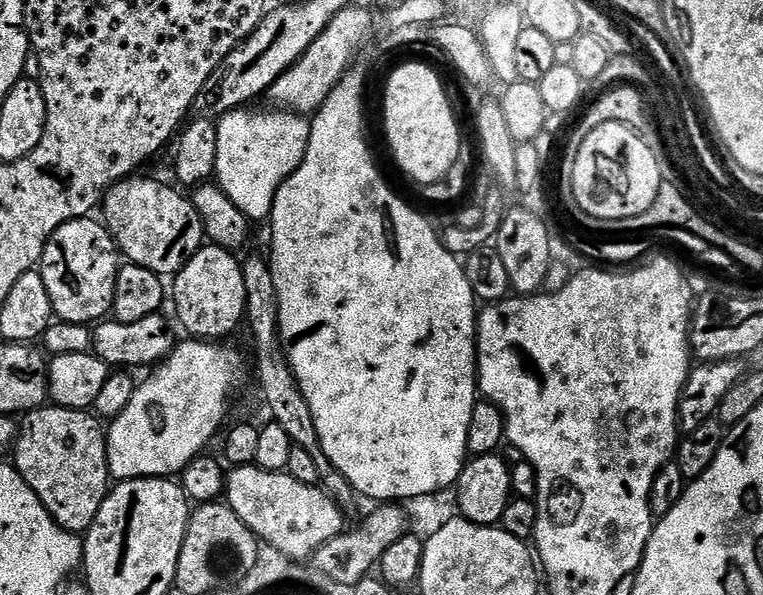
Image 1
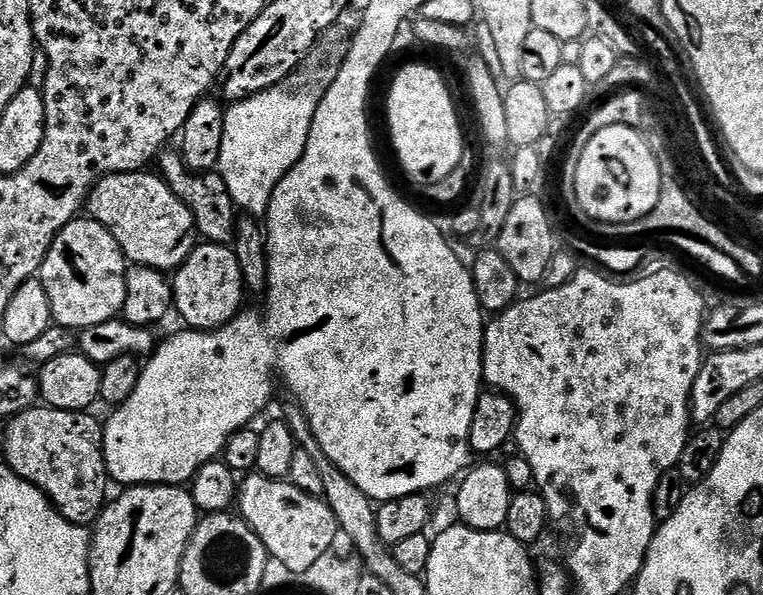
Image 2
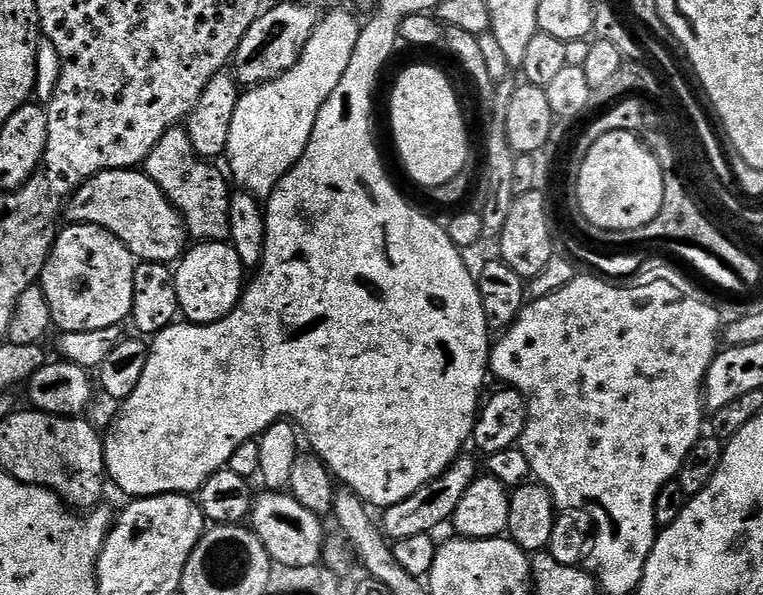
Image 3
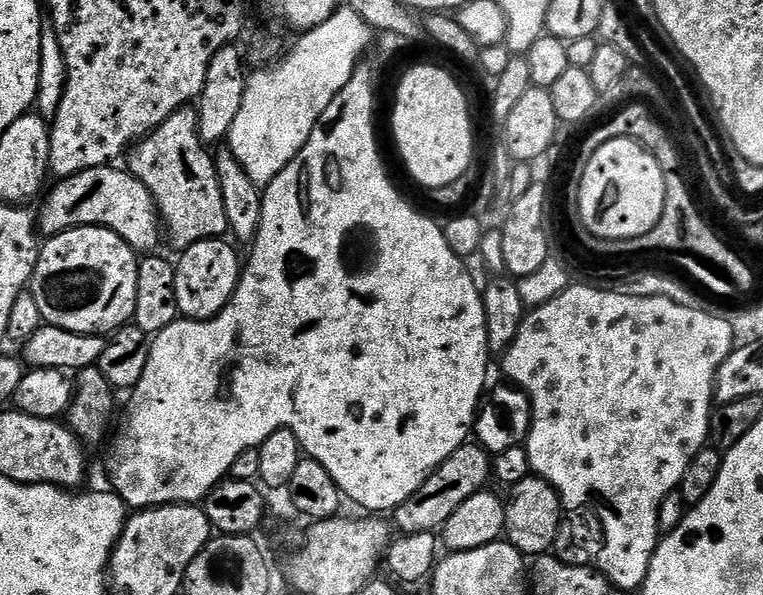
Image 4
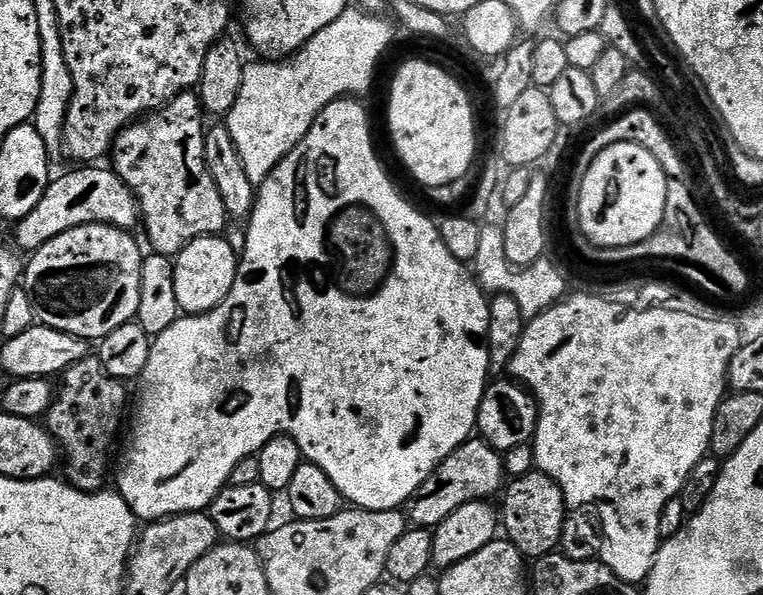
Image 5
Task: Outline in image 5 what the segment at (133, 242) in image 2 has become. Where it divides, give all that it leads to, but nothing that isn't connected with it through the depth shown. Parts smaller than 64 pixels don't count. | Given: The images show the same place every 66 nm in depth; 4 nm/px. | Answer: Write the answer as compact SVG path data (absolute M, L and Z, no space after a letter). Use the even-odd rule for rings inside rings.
M76 166L73 172L68 172L65 176L60 176L49 183L46 194L42 194L42 198L38 202L38 206L34 206L34 210L30 210L30 214L26 214L26 218L15 221L16 236L14 232L14 244L21 253L31 254L37 252L42 246L46 246L46 242L50 242L50 238L58 238L58 234L66 234L66 230L74 230L78 226L86 226L87 224L109 224L111 228L123 228L132 230L141 223L140 207L134 198L132 188L126 186L126 182L122 182L122 178L118 178L118 174L113 172L108 166Z

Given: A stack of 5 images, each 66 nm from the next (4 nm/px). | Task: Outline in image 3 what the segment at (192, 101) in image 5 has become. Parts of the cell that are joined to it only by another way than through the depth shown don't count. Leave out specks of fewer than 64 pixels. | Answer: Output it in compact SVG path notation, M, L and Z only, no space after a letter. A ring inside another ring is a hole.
M177 126L170 129L166 134L162 134L158 146L154 146L154 150L150 150L150 154L144 159L142 171L159 186L162 190L162 194L166 194L166 198L180 211L180 217L184 219L184 227L187 228L189 237L191 237L193 241L227 241L228 235L230 234L229 181L226 179L223 171L220 173L219 170L216 169L216 166L213 166L209 161L200 159L200 156L194 150L194 146L190 146L187 127Z

